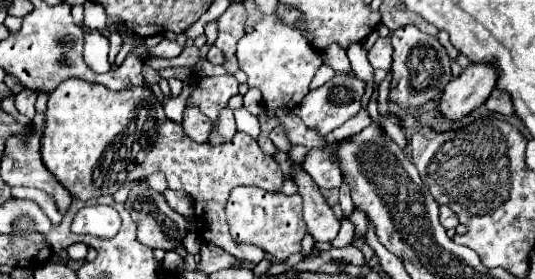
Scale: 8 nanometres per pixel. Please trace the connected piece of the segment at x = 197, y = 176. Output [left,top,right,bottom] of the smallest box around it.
[41,79,285,263]

